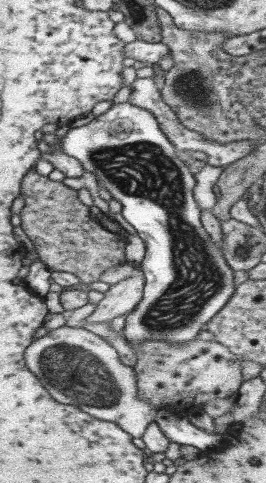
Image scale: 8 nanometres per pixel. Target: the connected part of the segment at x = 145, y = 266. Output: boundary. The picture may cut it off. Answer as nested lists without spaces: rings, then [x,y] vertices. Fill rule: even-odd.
[[[131,100],[120,104],[112,104],[109,109],[93,118],[90,122],[80,127],[69,128],[68,132],[60,139],[59,144],[61,145],[62,151],[78,161],[83,171],[92,173],[97,183],[100,183],[110,193],[110,197],[120,203],[120,215],[122,215],[122,219],[136,231],[136,235],[143,241],[145,251],[141,262],[137,266],[137,269],[140,270],[144,278],[143,294],[136,307],[125,316],[122,337],[124,337],[124,340],[130,345],[131,349],[136,349],[142,341],[162,341],[169,345],[182,345],[182,343],[194,341],[201,330],[207,329],[205,327],[207,321],[228,301],[228,298],[234,291],[235,285],[232,284],[232,269],[229,268],[229,265],[226,265],[221,249],[218,244],[210,241],[208,233],[203,230],[201,221],[199,220],[200,210],[196,206],[194,198],[192,198],[192,187],[195,184],[193,173],[190,173],[186,165],[176,158],[176,154],[174,154],[175,147],[161,133],[153,114],[147,109],[142,109],[134,105]]]

